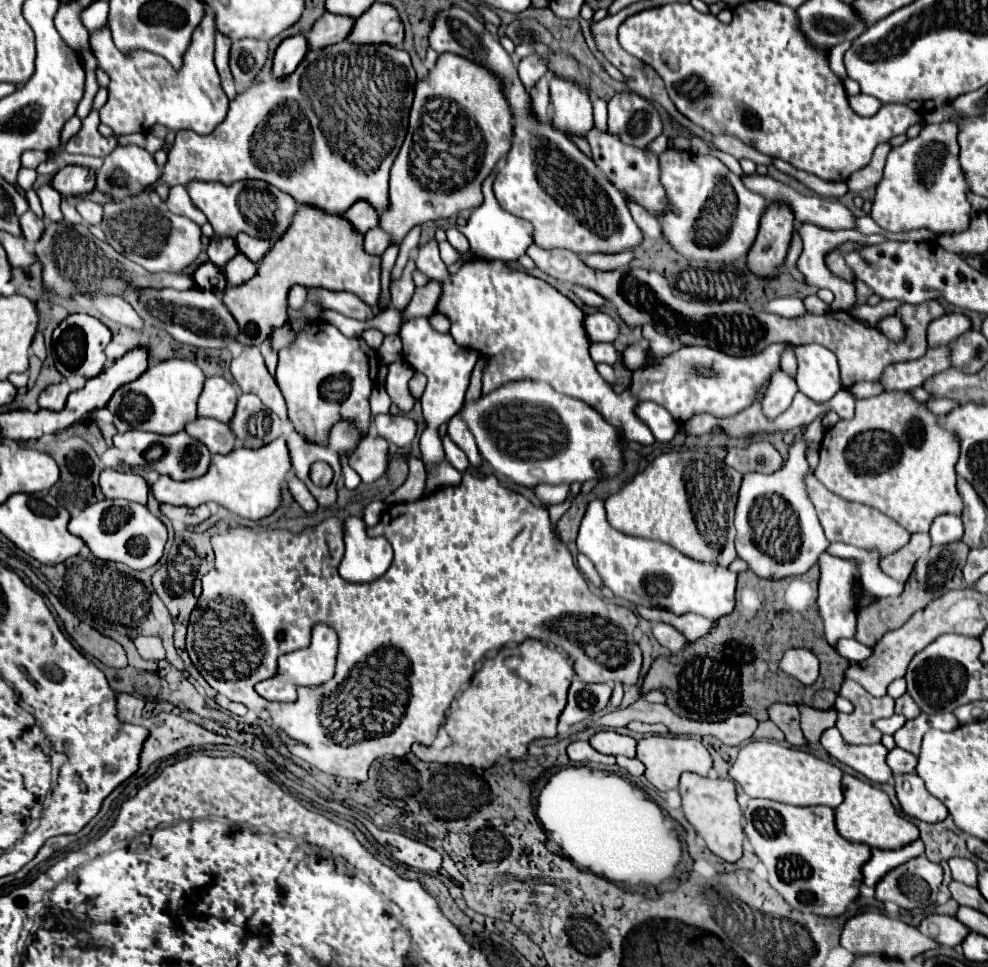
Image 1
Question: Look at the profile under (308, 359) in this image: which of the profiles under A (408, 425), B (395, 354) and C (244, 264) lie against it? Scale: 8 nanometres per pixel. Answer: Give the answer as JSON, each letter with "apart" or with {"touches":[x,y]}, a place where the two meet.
{"A":{"touches":[372,424]},"B":{"touches":[378,356]},"C":"apart"}

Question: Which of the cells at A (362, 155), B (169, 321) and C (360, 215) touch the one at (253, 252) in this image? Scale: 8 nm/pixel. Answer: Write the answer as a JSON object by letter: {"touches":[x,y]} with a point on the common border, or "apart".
{"A":"apart","B":"apart","C":"apart"}

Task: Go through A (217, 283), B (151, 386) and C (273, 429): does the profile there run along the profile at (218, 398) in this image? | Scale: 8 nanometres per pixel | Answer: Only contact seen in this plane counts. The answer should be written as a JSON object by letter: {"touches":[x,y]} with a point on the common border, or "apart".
{"A":"apart","B":{"touches":[199,396]},"C":{"touches":[234,409]}}

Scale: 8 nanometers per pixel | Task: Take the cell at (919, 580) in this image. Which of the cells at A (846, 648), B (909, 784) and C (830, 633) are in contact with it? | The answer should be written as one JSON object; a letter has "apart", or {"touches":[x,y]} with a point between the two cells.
{"A":{"touches":[863,643]},"B":"apart","C":{"touches":[856,623]}}

